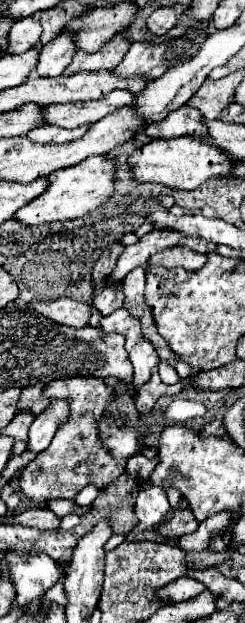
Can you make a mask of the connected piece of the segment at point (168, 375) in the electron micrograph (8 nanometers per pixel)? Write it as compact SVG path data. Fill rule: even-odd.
M166 361L159 362L158 371L162 381L168 385L173 385L177 382L184 382L184 380L177 375L175 369Z

